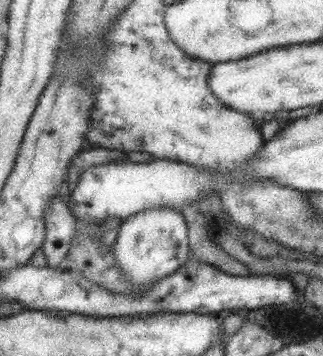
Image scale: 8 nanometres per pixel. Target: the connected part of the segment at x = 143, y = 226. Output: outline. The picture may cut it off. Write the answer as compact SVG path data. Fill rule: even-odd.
M153 207L123 219L118 227L112 246L114 262L131 285L151 286L188 261L187 226L185 218L175 209Z

